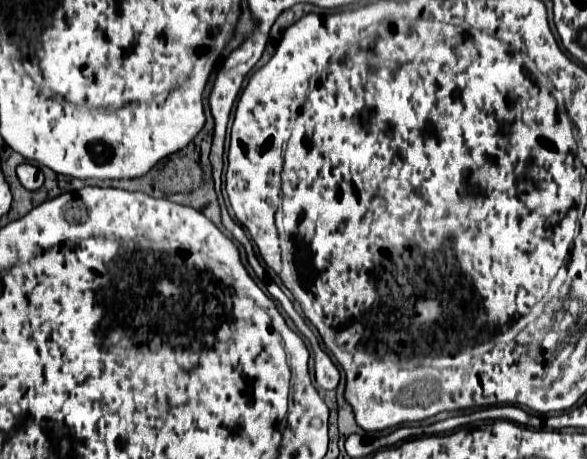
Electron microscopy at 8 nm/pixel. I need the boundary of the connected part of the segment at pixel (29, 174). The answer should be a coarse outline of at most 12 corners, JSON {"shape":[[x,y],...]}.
{"shape":[[35,164],[17,166],[17,176],[27,190],[43,186],[43,172]]}

